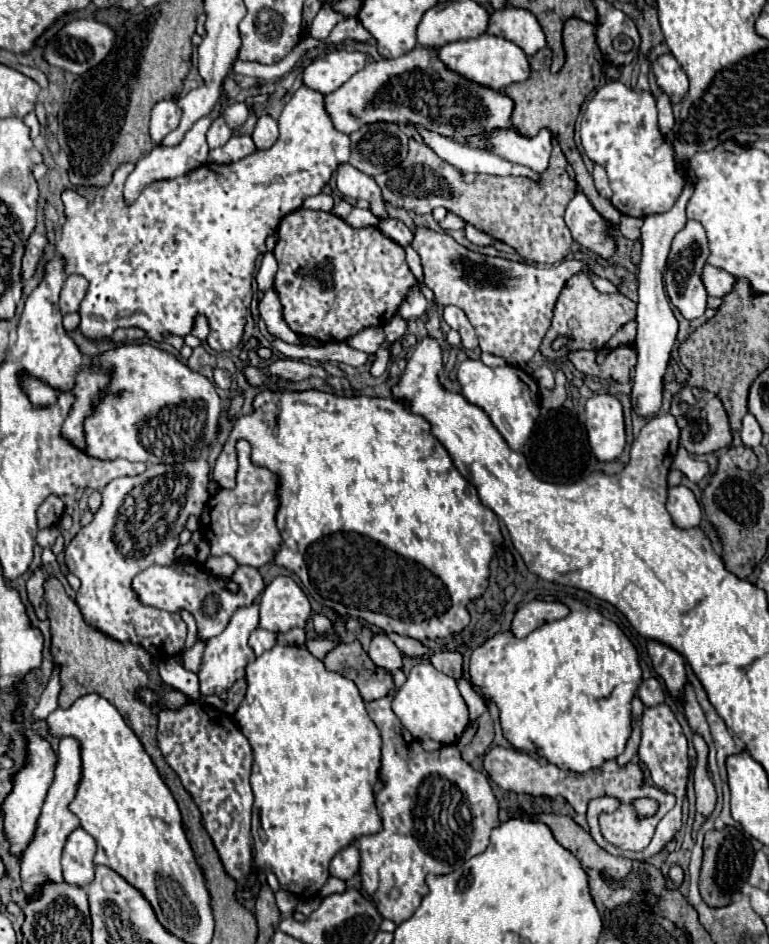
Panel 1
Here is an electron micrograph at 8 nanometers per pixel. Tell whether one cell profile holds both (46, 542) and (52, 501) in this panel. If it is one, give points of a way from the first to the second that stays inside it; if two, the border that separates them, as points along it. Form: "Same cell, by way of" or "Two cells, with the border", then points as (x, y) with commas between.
Two cells, with the border (38, 529), (48, 528), (59, 523)

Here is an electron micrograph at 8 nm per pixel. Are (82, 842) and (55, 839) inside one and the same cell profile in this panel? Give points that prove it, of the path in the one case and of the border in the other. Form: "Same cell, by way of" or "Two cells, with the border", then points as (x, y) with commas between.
Two cells, with the border (64, 881), (61, 866), (62, 851), (65, 847), (65, 844), (67, 843), (67, 838), (71, 835), (71, 832), (80, 827)

